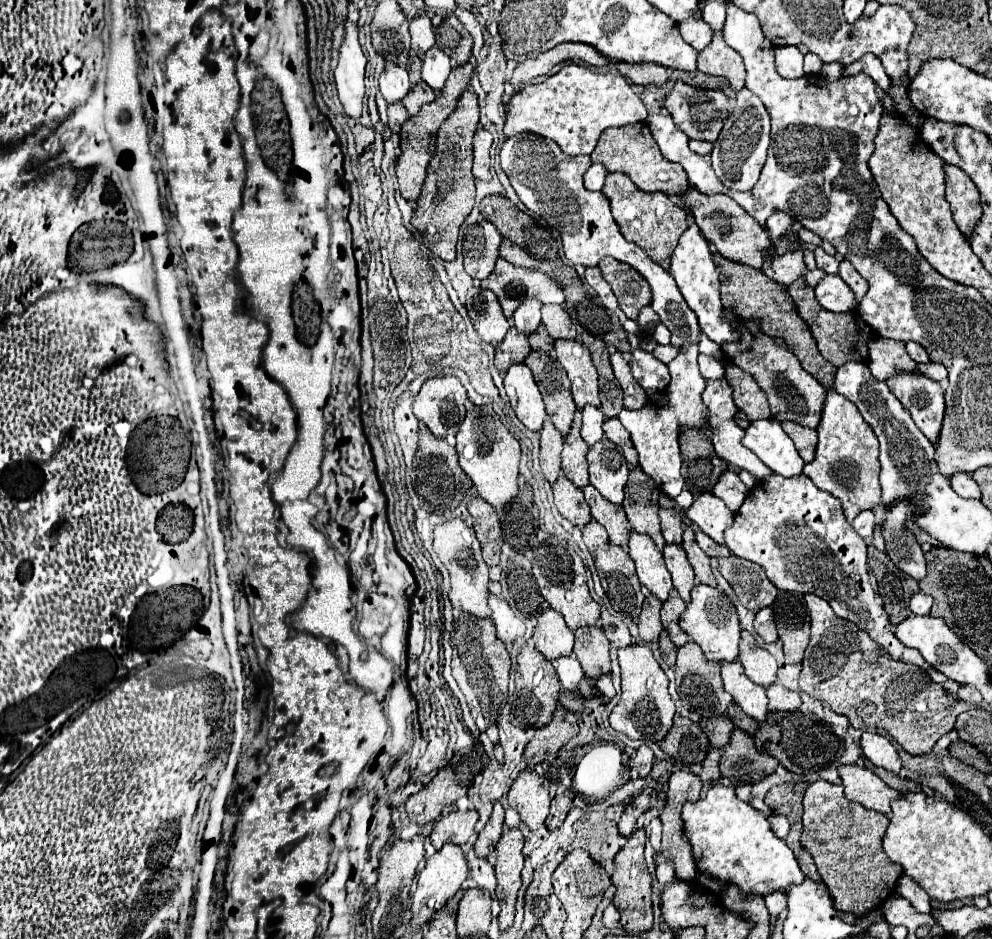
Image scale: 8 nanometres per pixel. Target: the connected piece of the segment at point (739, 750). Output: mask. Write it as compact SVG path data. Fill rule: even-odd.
M734 728L730 742L722 748L720 772L734 786L754 784L762 776L772 774L776 766L778 766L778 760L768 754L760 754L754 746L752 736L740 728Z

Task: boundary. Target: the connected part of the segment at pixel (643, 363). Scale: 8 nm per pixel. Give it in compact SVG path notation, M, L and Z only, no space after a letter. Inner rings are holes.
M638 348L638 350L632 350L630 358L632 358L630 360L632 374L644 390L664 390L670 384L668 366L656 360L650 352L644 352Z

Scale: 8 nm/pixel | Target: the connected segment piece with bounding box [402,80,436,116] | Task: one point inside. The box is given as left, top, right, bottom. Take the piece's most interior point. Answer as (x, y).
(420, 94)

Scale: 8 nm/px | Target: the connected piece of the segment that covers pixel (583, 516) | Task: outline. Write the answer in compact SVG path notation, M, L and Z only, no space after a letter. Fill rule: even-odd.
M564 474L558 476L558 480L552 484L552 490L558 512L578 528L584 528L584 524L590 522L592 516L582 490L578 490L578 486L574 486Z

